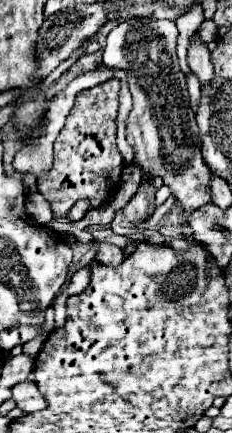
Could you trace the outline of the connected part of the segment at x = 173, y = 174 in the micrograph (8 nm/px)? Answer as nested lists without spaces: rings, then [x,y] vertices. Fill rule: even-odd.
[[[136,19],[116,25],[106,39],[104,65],[126,71],[126,81],[132,93],[132,111],[126,121],[126,139],[134,149],[134,161],[144,173],[162,177],[172,189],[172,195],[184,207],[184,221],[190,213],[210,203],[210,169],[200,155],[200,137],[194,113],[190,113],[186,77],[176,59],[178,29],[174,21],[156,19],[146,27],[138,27]]]

